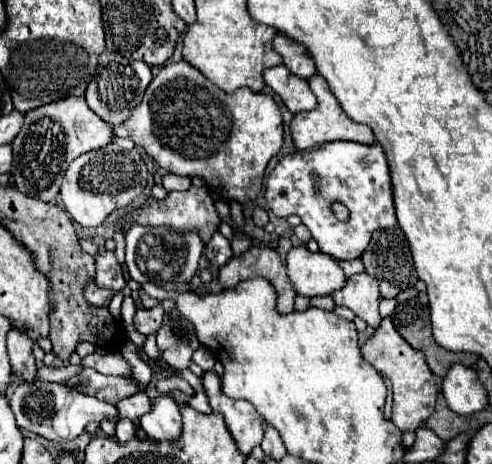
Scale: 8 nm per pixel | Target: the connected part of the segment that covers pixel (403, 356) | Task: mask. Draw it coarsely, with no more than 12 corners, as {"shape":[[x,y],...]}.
{"shape":[[383,318],[361,348],[393,386],[391,422],[417,430],[437,386],[421,350]]}

